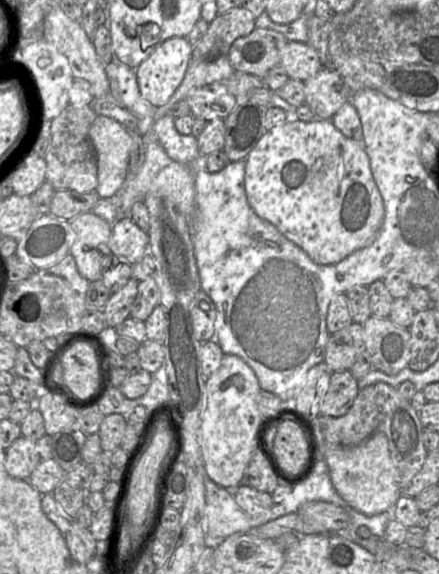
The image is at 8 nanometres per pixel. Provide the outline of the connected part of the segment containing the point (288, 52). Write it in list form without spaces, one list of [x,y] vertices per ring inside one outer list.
[[[287,42],[281,51],[279,66],[290,79],[302,82],[322,68],[316,51],[305,42]]]

